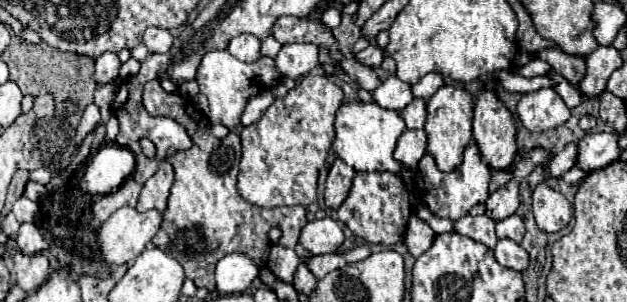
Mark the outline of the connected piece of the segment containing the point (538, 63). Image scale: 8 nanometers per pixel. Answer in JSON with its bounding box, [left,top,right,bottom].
[517,59,551,77]

